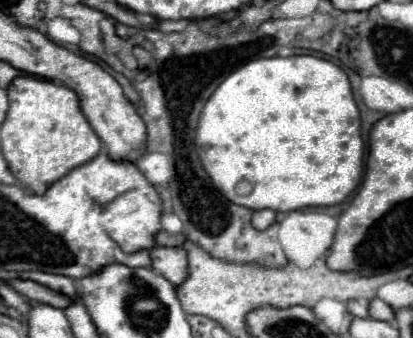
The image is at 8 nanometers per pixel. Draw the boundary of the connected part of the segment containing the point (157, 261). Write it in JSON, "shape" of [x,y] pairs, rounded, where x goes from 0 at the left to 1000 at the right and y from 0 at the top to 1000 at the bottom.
{"shape":[[[368,734],[368,793],[378,793],[421,846],[450,828],[450,746],[441,734]]]}

